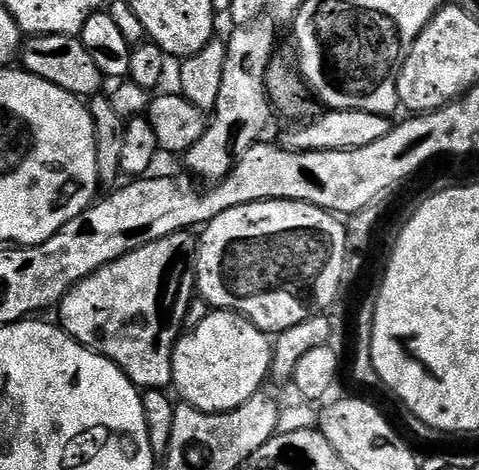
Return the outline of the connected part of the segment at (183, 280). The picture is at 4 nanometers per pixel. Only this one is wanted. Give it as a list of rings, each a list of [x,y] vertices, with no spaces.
[[[188,232],[171,234],[98,268],[98,272],[82,279],[58,307],[62,329],[87,350],[113,362],[141,391],[167,391],[172,386],[172,353],[185,329],[188,305],[194,299],[190,271],[198,242],[192,236]]]

